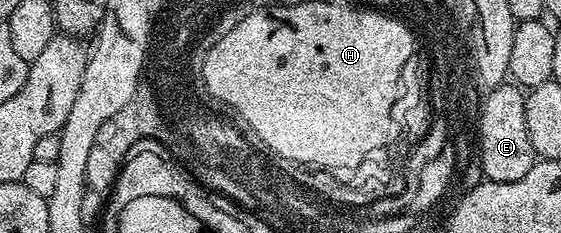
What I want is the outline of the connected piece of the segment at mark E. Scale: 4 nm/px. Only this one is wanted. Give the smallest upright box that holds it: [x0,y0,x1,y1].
[478,81,538,183]

